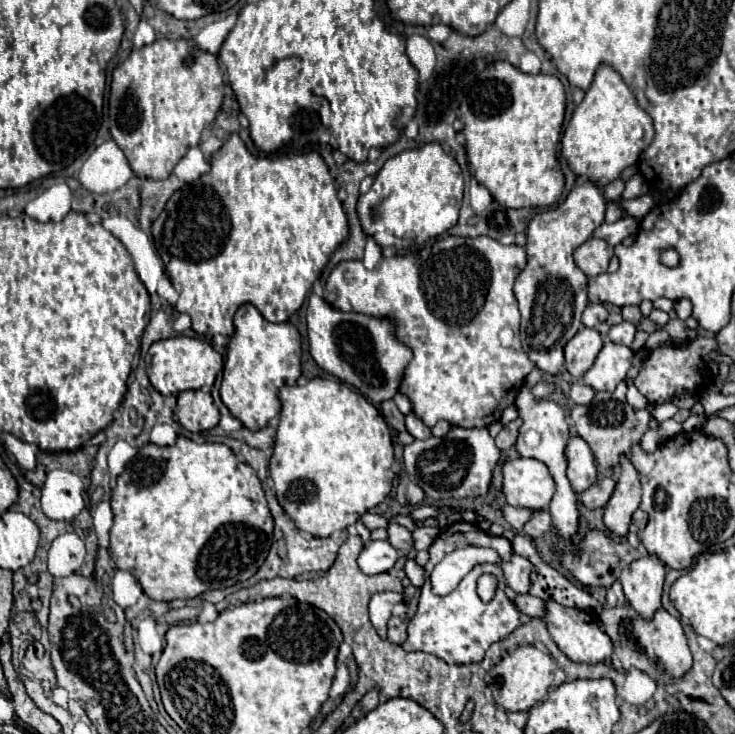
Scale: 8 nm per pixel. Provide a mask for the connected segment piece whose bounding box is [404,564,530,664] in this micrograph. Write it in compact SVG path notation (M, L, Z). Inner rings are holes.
M476 564L458 584L456 590L452 590L446 596L436 596L430 590L430 580L424 582L420 590L420 602L414 618L408 624L408 638L404 642L406 652L428 652L434 654L448 664L472 664L480 662L484 658L484 652L492 642L498 642L506 638L514 628L526 624L530 616L518 612L512 600L504 594L506 580L502 574L502 568L498 564ZM482 574L494 574L496 576L496 594L490 602L482 602L476 594L474 580L478 580Z

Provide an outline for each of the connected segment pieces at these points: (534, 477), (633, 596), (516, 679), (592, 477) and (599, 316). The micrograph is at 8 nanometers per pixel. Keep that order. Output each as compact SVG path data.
M534 458L508 460L502 466L504 484L502 492L510 506L522 506L528 510L546 508L556 492L556 484L548 466Z
M646 554L628 564L628 568L624 568L624 572L620 574L620 582L628 602L644 618L652 618L654 612L662 606L660 594L664 572L664 562L654 554Z
M518 646L506 658L502 658L490 670L490 690L494 694L494 702L506 710L530 710L538 702L544 700L548 688L552 686L556 664L552 662L550 654L536 648L536 646Z
M572 436L566 444L566 476L576 494L588 490L596 482L596 464L590 446L584 438Z
M588 304L582 314L582 324L588 328L594 328L594 326L606 322L606 318L608 318L608 310L602 304Z

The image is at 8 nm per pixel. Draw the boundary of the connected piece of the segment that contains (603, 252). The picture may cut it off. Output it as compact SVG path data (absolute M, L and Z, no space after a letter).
M588 238L574 252L574 260L586 276L596 276L606 272L612 256L614 256L612 246L606 240L598 240L598 238Z

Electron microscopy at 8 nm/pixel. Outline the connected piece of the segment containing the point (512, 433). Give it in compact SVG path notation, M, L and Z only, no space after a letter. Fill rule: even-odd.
M516 418L514 422L510 422L510 424L506 424L502 430L500 430L500 434L496 436L496 446L500 448L500 450L508 450L510 446L514 446L516 444L516 438L518 438L518 428L522 426L522 420L520 418Z

